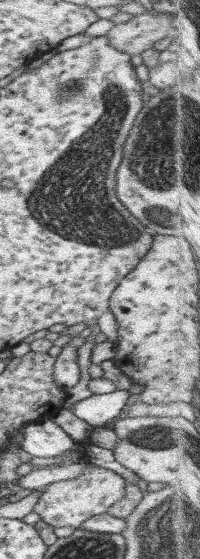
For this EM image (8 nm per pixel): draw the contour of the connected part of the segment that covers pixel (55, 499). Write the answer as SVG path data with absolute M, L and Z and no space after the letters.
M85 461L86 467L76 478L52 482L42 488L32 512L36 512L39 520L53 528L68 526L78 529L91 516L106 513L115 502L118 502L125 493L124 479L112 470L97 467Z

